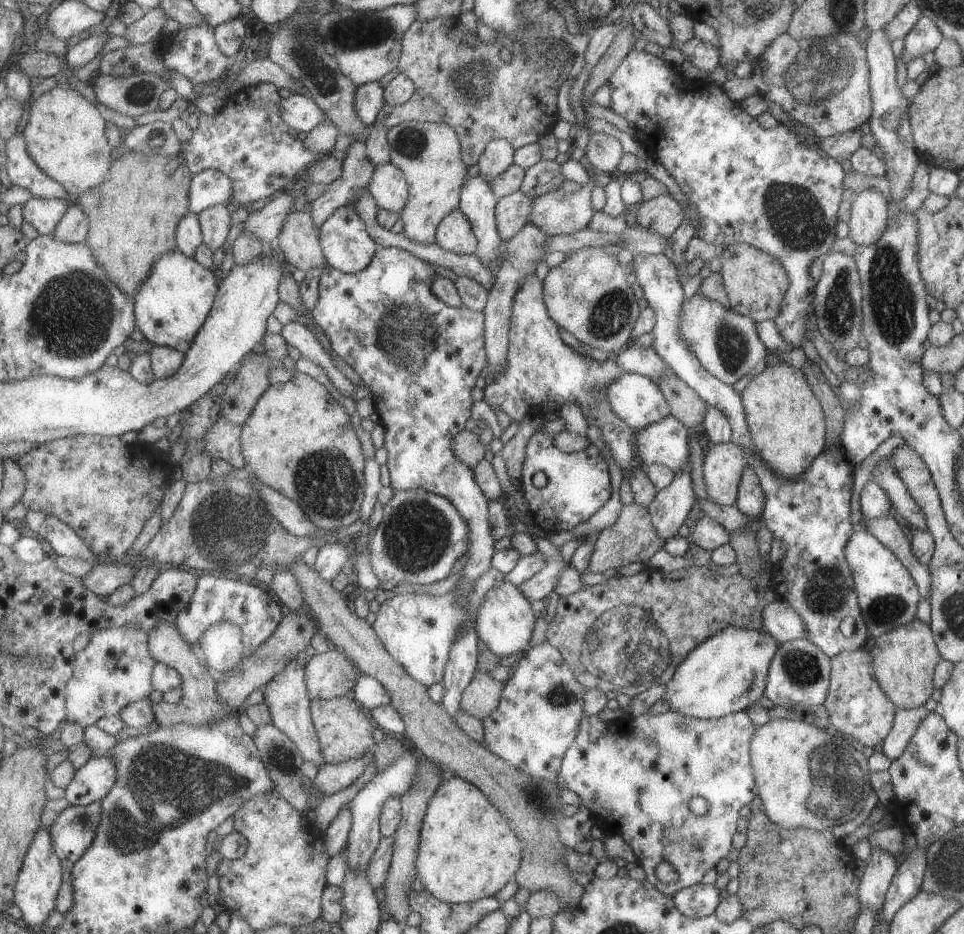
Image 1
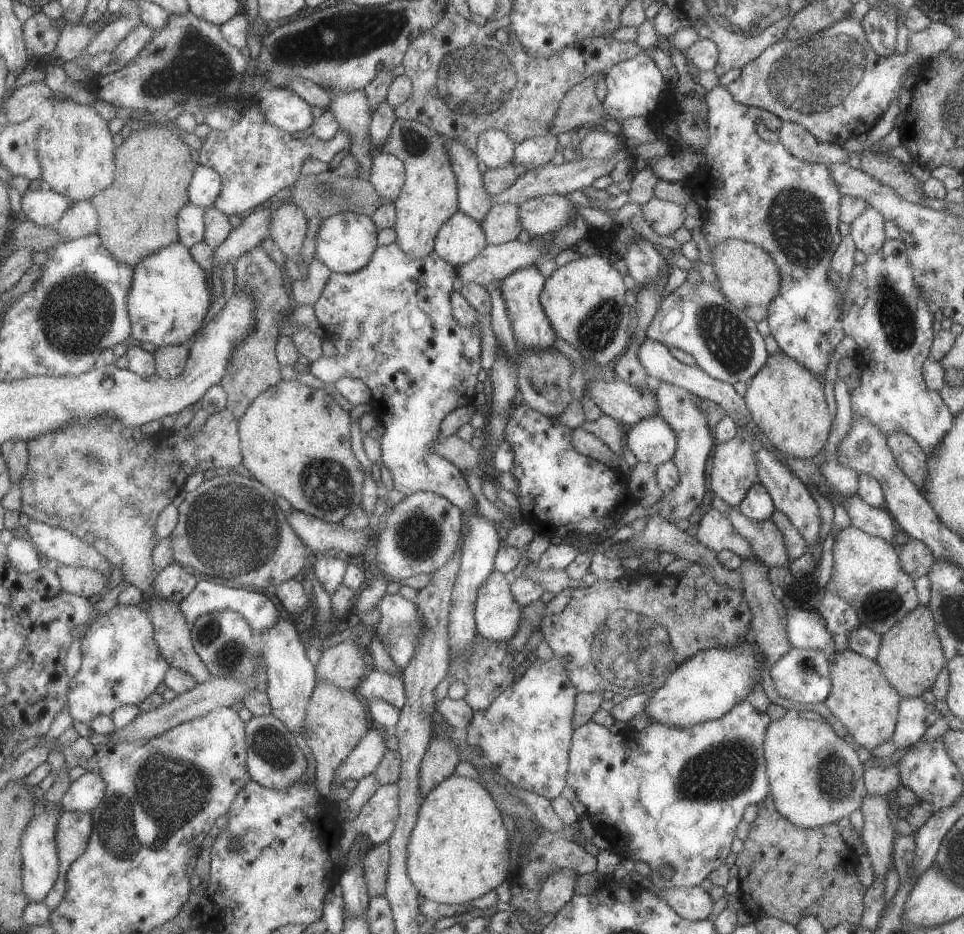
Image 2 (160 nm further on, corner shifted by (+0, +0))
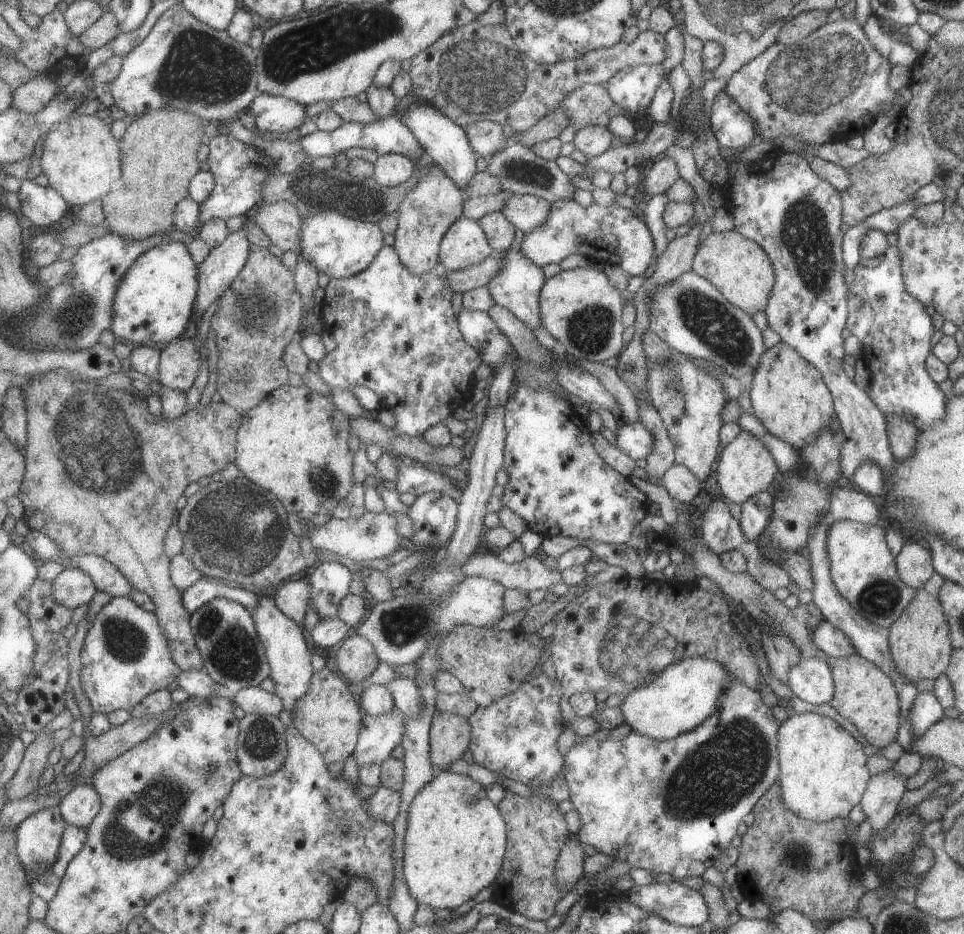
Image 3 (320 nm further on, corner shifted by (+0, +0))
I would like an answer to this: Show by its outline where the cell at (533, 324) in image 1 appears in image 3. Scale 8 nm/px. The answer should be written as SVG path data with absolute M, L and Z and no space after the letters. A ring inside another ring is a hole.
M507 249L500 260L499 270L490 278L486 286L493 302L506 308L530 329L541 328L538 298L544 280L541 267L533 264L519 249Z

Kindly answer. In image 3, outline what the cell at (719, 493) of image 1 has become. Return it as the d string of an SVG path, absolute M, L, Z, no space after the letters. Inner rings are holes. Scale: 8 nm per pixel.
M743 430L721 450L715 468L722 499L727 502L742 503L755 493L771 493L772 483L778 476L774 458L768 448L755 435Z

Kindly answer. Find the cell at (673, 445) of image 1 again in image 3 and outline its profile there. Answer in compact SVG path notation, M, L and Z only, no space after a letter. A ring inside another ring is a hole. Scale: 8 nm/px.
M639 421L621 424L613 430L615 446L634 461L650 453L653 437Z

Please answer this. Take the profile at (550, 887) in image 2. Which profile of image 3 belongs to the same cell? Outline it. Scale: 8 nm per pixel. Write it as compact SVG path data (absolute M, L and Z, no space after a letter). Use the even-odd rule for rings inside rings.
M569 834L561 845L556 863L555 878L560 885L568 886L570 889L574 882L583 874L582 864L584 852L575 834Z

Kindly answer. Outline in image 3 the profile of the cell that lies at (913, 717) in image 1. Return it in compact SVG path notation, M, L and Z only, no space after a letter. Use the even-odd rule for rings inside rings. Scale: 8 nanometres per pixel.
M933 691L917 693L908 714L914 740L918 739L927 728L944 716L943 709Z

